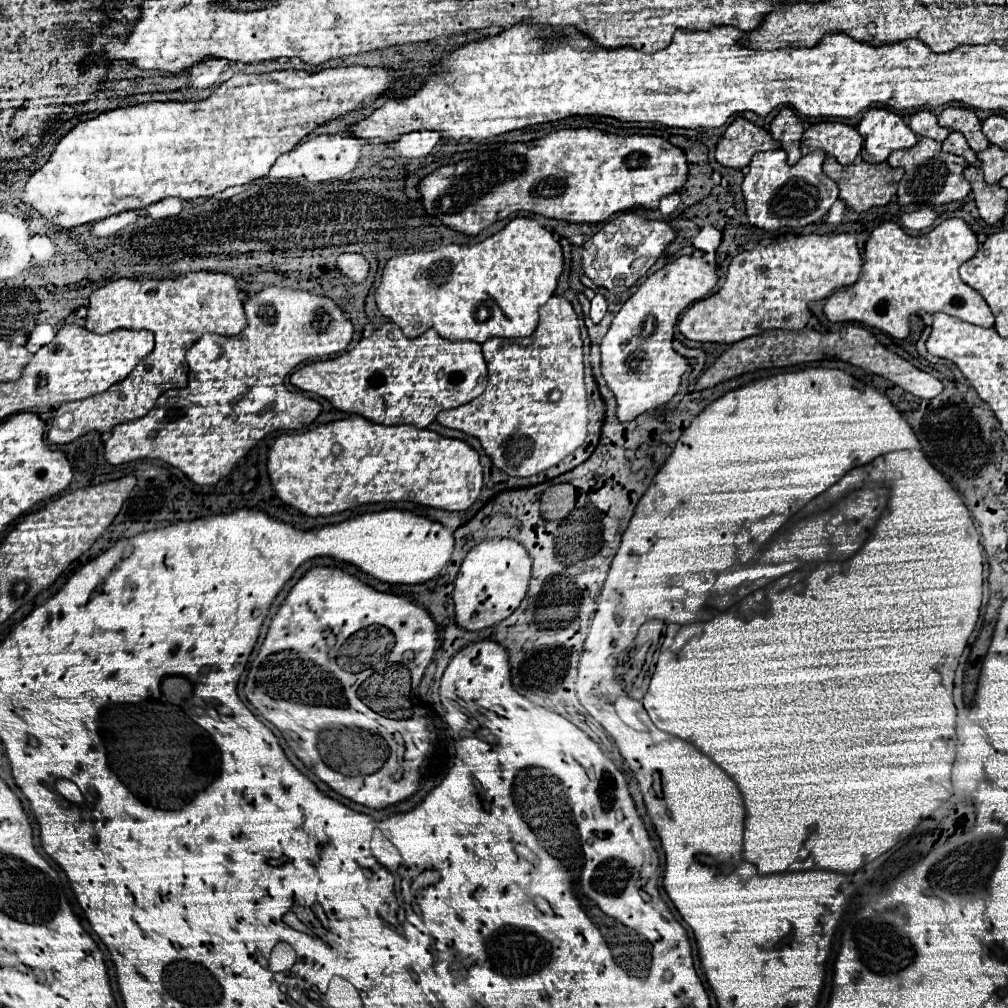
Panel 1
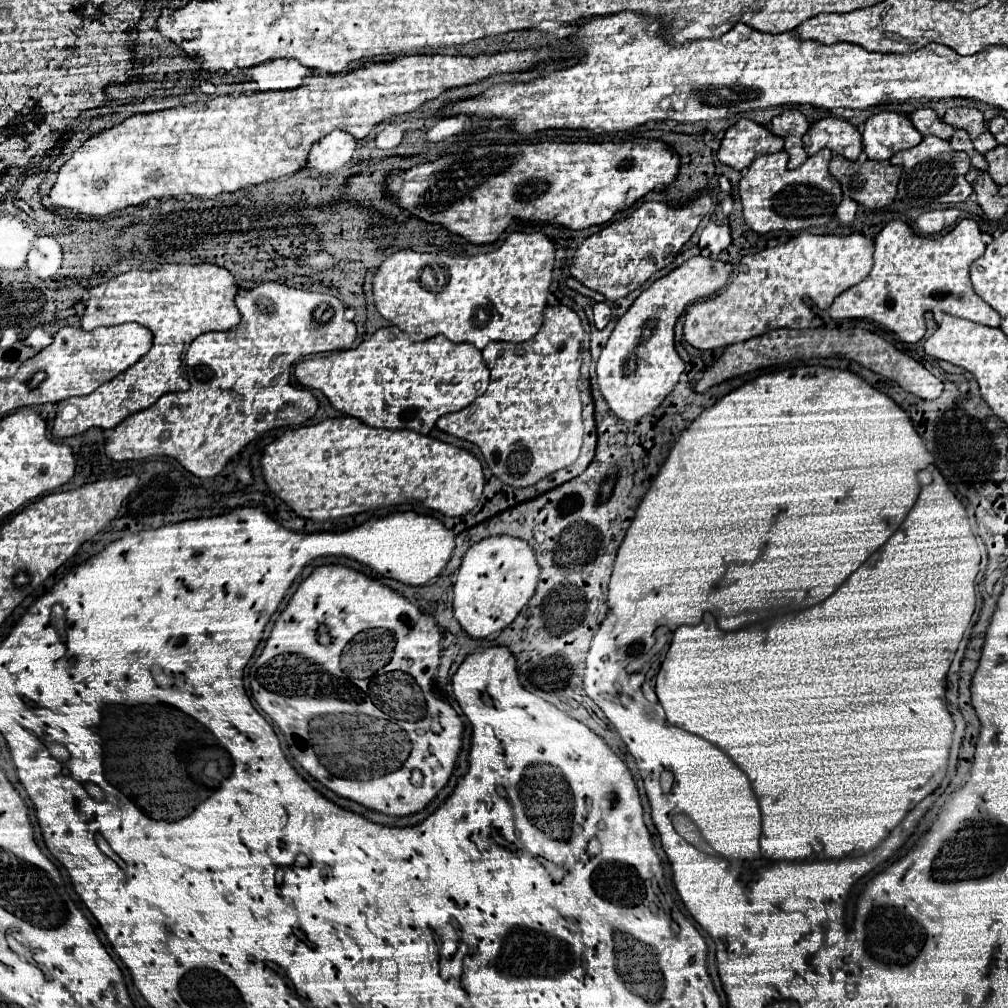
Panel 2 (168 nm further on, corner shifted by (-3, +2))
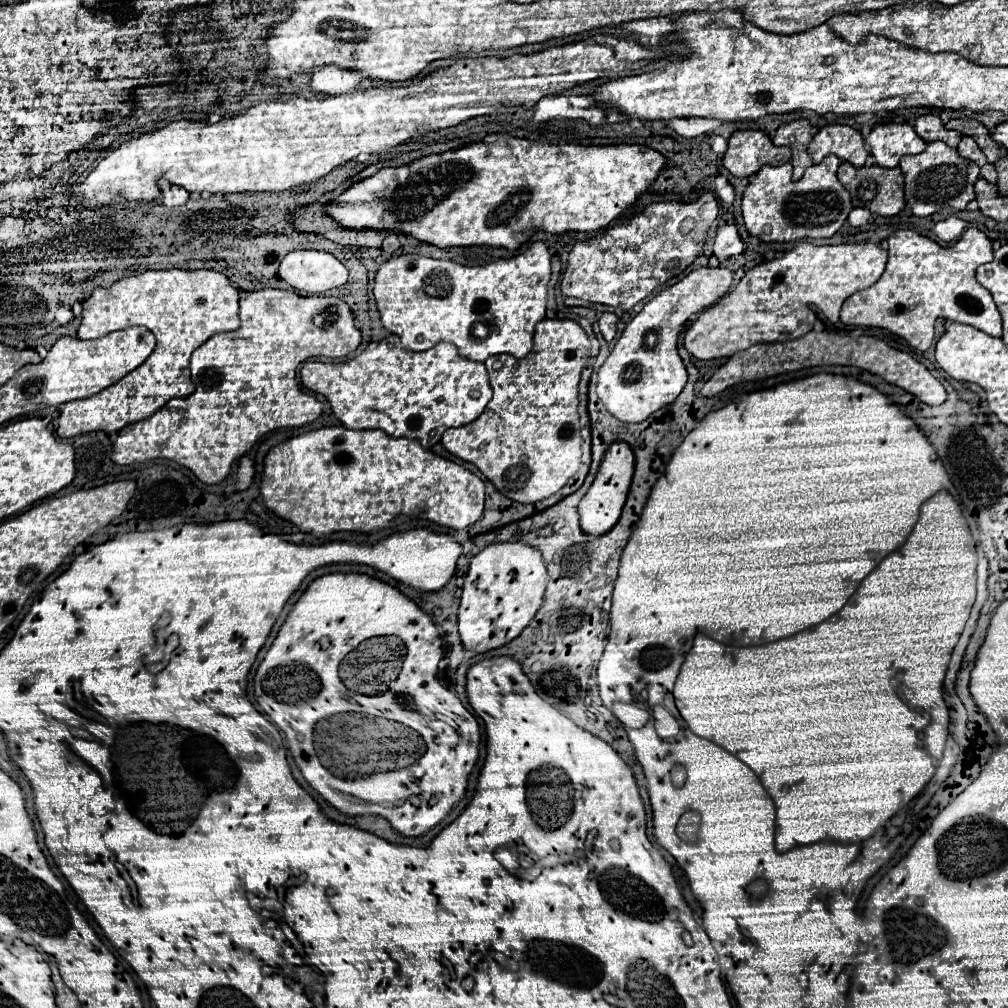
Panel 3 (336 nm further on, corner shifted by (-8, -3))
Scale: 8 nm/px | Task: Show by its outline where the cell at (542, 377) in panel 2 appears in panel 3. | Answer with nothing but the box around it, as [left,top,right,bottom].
[442,320,590,504]

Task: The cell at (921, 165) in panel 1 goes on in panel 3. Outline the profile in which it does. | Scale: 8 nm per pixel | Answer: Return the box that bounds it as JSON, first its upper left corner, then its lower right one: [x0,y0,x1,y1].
[900,142,980,216]

